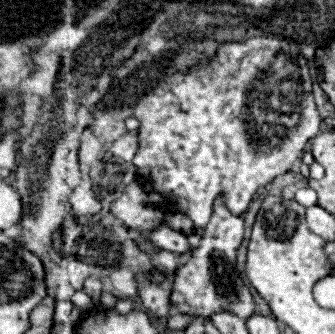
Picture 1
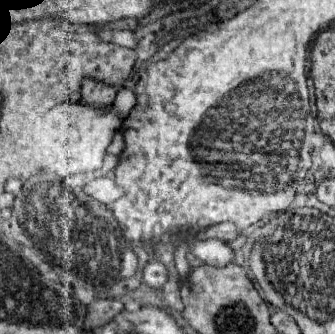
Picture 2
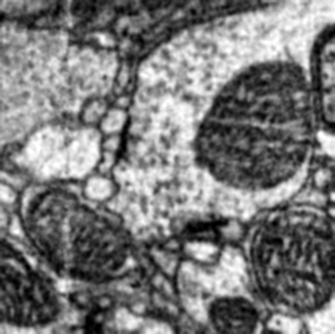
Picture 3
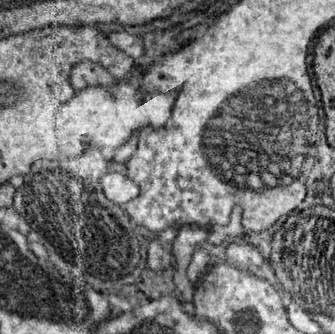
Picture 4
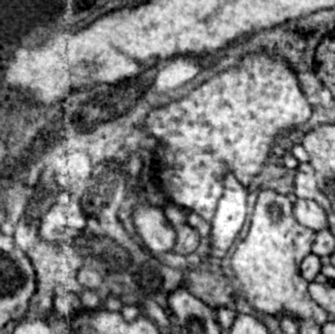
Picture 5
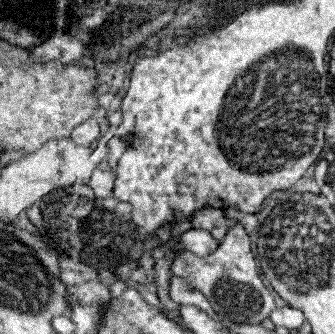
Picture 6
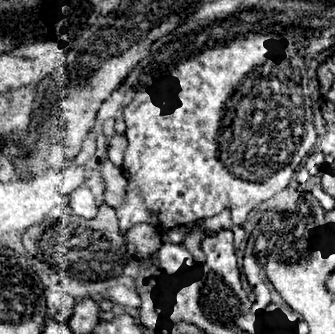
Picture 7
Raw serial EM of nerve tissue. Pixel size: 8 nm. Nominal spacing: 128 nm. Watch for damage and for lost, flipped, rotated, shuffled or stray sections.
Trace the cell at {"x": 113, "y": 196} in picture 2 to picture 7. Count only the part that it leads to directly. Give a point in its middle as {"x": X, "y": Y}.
{"x": 84, "y": 203}

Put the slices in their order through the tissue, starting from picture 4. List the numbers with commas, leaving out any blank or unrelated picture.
4, 2, 3, 6, 7, 1, 5

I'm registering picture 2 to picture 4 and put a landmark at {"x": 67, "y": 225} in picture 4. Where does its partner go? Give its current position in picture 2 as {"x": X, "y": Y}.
{"x": 56, "y": 231}

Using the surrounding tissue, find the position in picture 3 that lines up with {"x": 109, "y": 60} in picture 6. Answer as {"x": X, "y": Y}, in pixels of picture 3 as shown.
{"x": 117, "y": 53}

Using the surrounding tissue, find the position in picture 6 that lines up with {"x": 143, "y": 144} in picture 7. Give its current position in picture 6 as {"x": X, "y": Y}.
{"x": 156, "y": 126}

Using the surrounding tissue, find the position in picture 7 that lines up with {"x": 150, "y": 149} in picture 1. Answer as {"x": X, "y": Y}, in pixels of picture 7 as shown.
{"x": 145, "y": 160}

